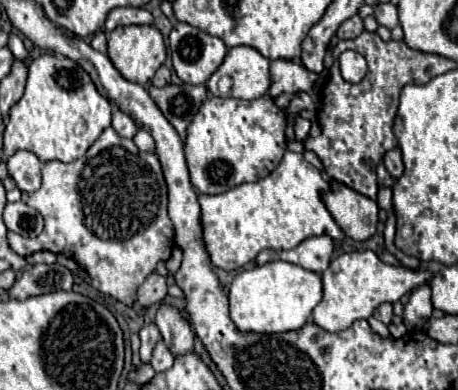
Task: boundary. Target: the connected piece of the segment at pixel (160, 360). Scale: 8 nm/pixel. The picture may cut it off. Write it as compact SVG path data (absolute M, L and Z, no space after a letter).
M161 339L161 341L157 341L157 345L155 345L155 349L153 349L151 367L153 367L157 373L161 373L161 371L171 369L171 365L173 365L173 355L171 355L171 351L167 349L165 341Z

